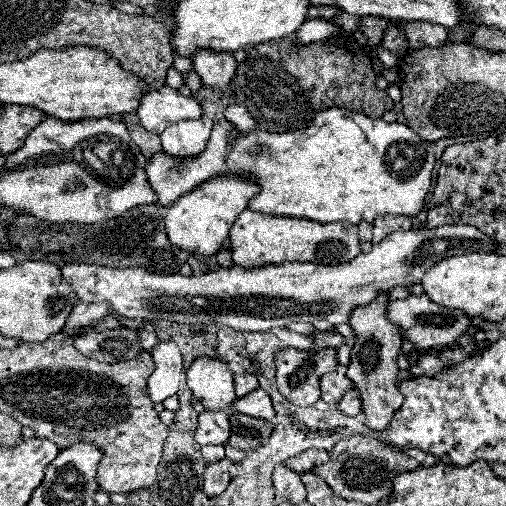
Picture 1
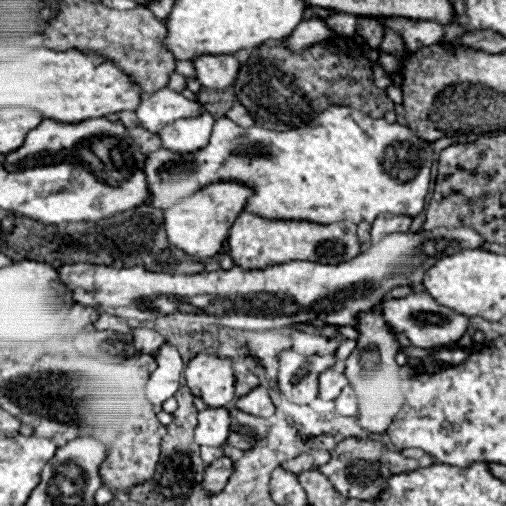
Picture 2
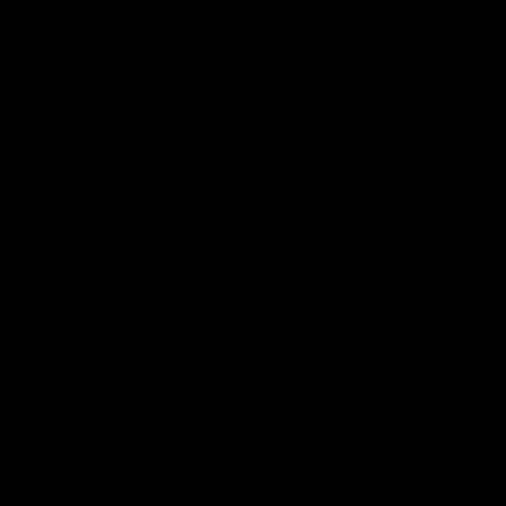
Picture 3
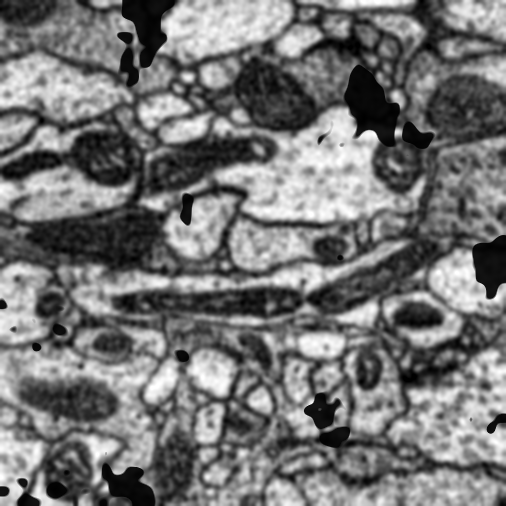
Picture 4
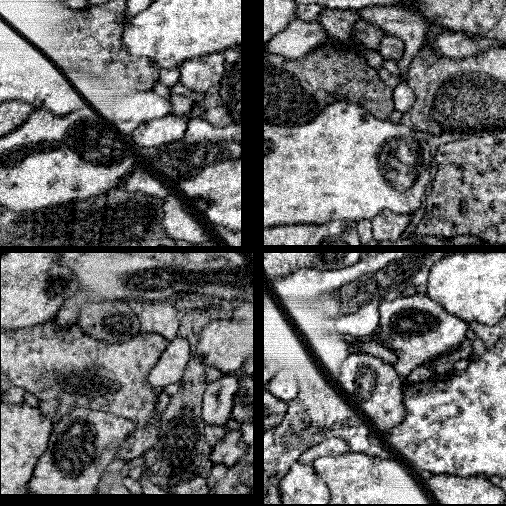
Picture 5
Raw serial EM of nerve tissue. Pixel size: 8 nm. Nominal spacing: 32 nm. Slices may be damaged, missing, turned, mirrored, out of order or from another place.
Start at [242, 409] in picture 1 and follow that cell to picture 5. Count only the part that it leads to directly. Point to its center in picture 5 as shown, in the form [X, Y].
[285, 386]

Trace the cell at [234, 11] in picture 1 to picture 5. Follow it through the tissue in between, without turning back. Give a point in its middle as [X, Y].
[191, 19]

